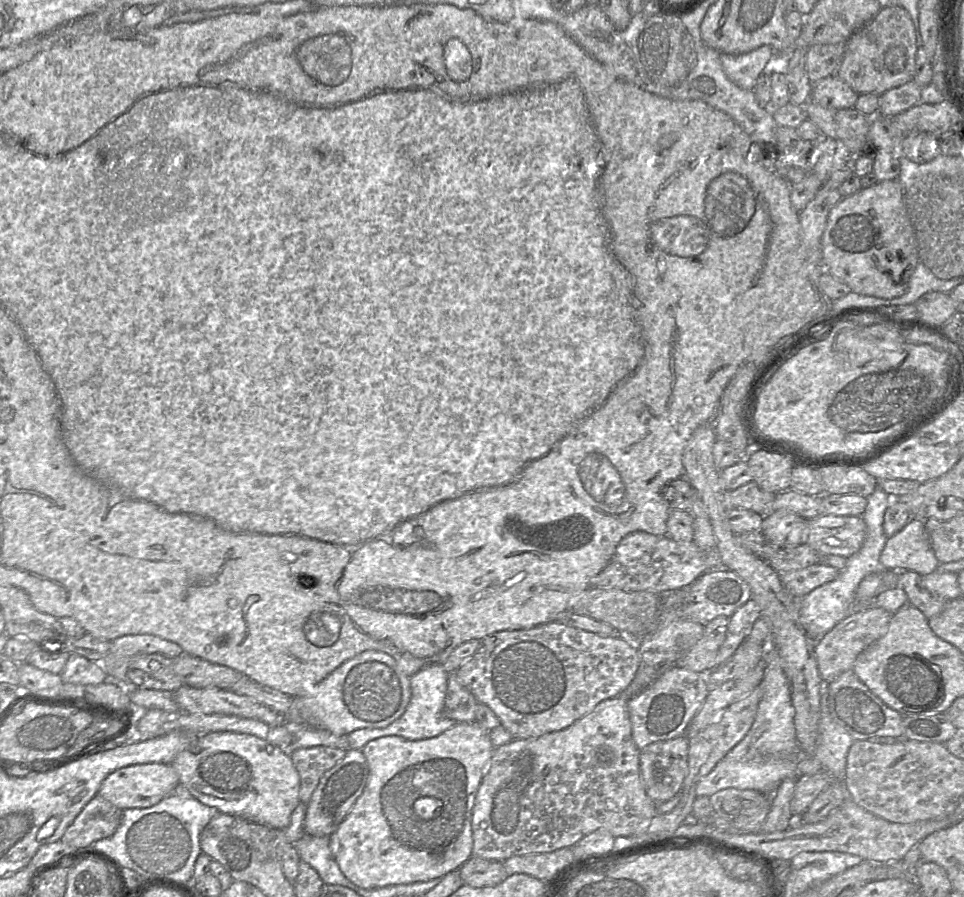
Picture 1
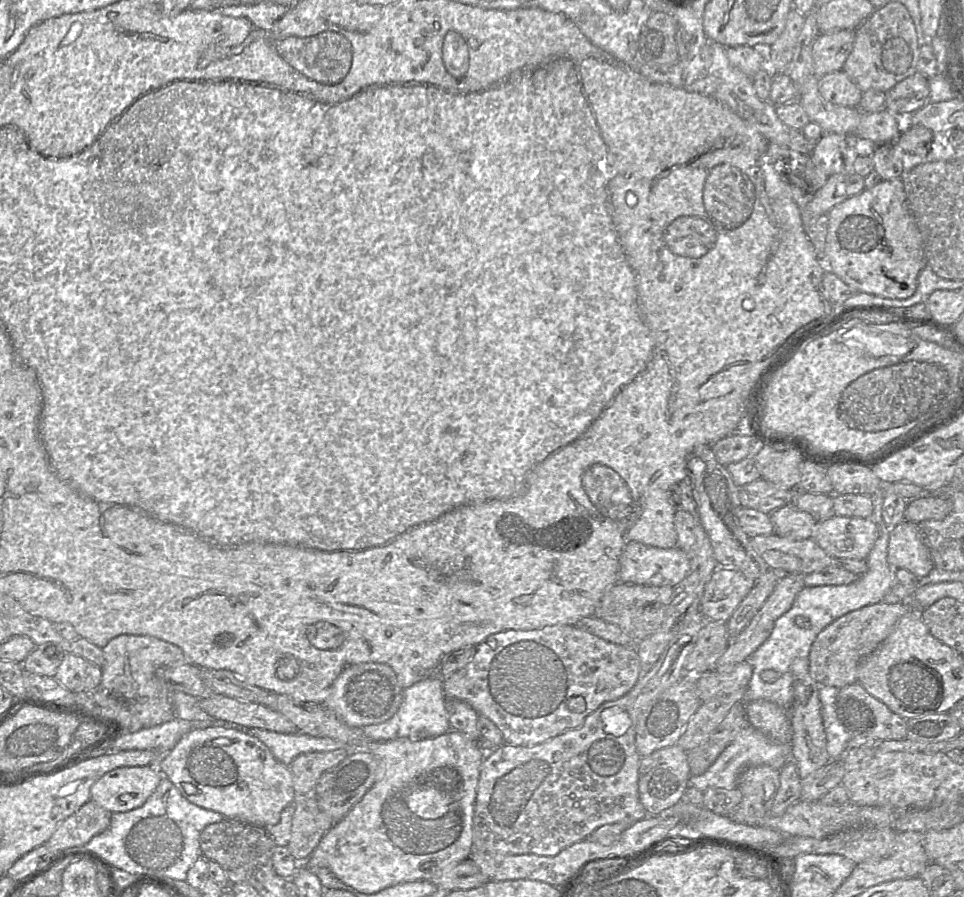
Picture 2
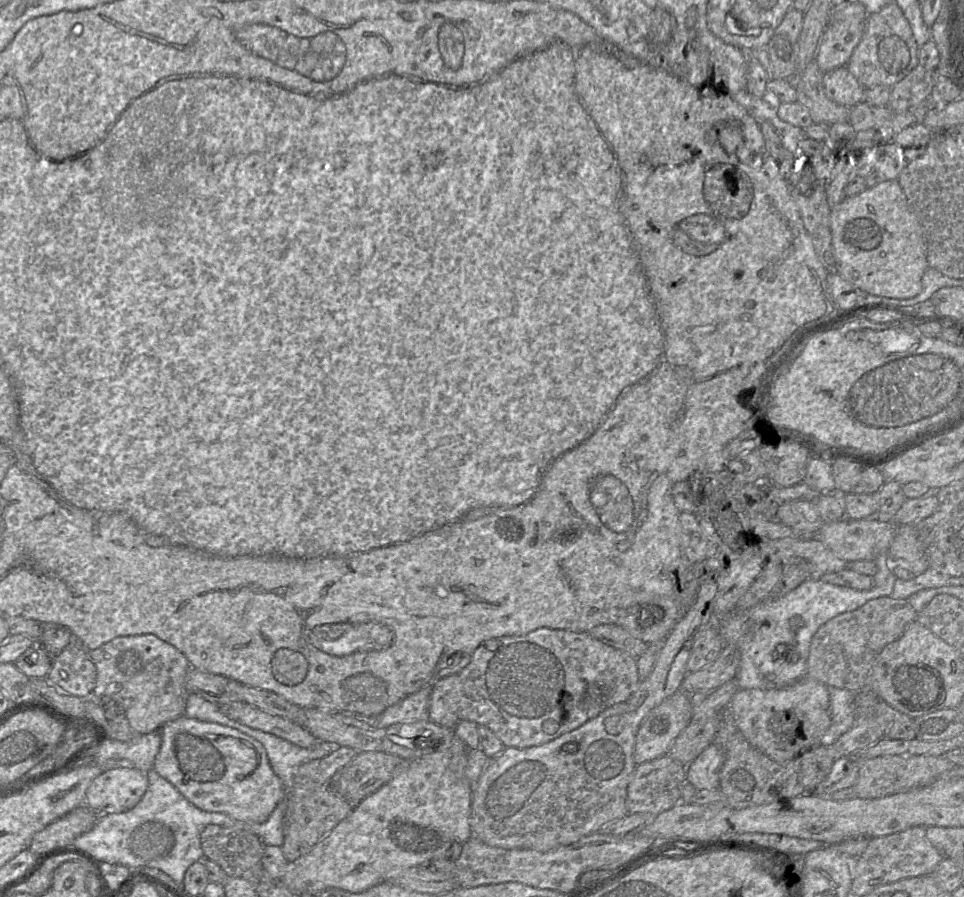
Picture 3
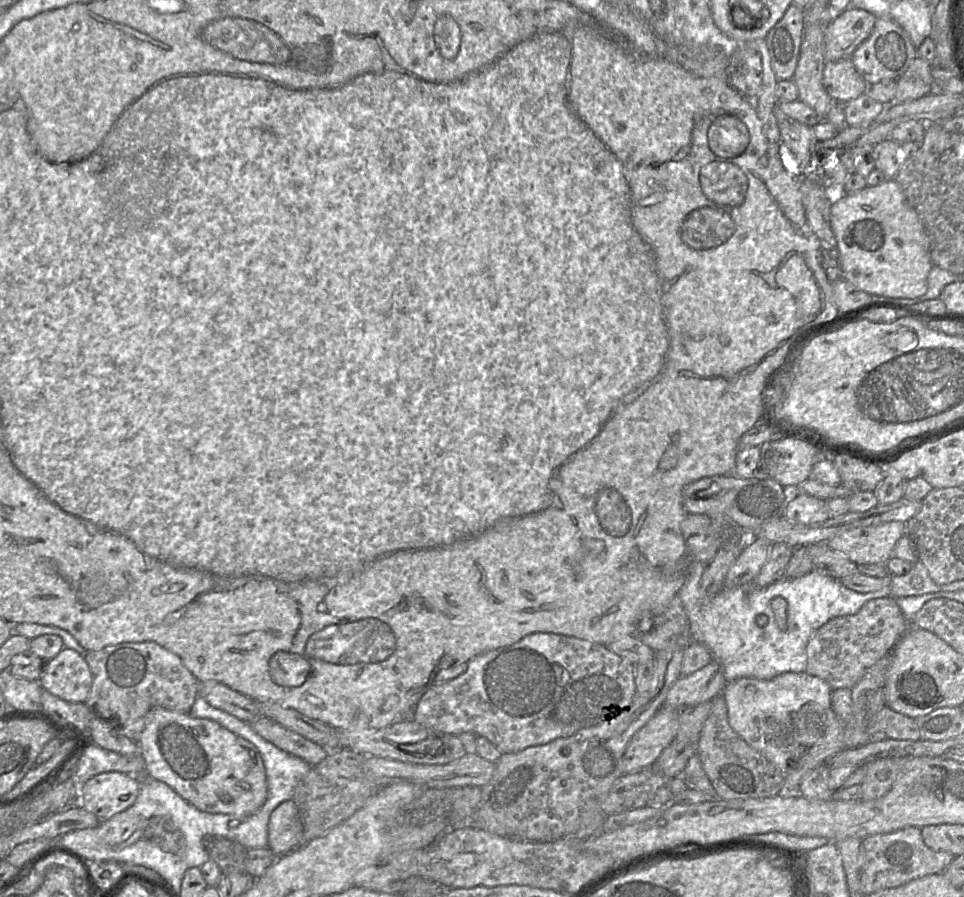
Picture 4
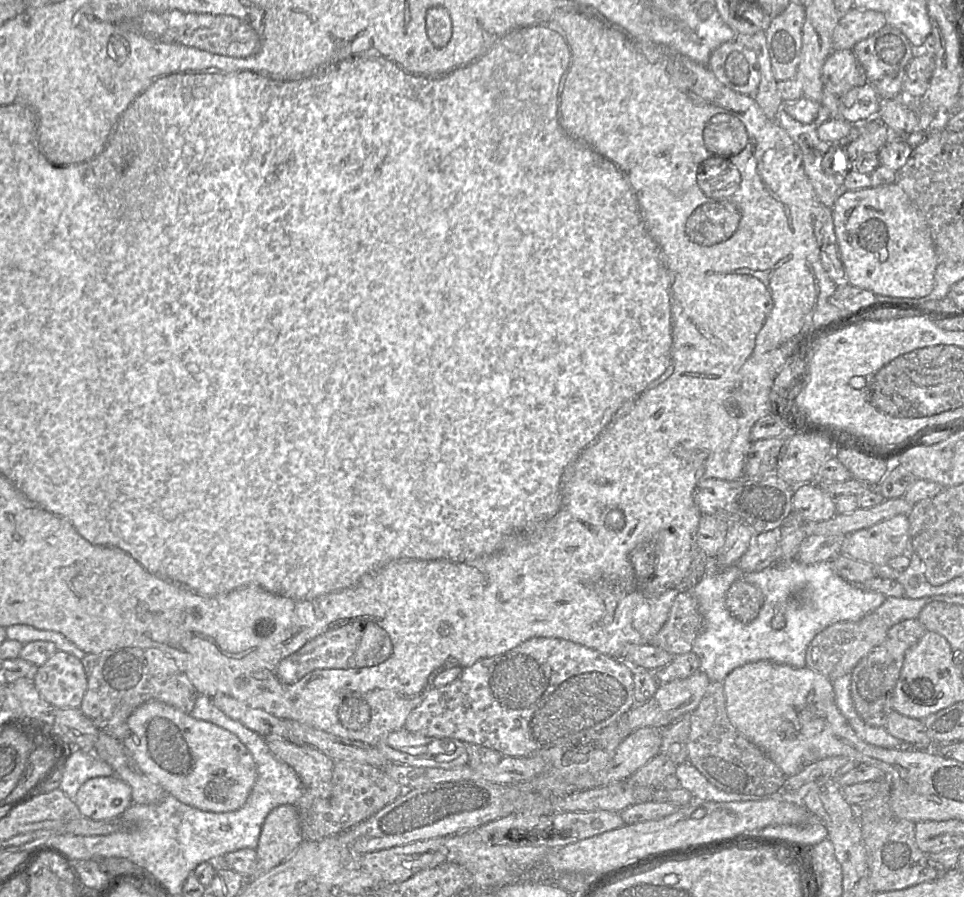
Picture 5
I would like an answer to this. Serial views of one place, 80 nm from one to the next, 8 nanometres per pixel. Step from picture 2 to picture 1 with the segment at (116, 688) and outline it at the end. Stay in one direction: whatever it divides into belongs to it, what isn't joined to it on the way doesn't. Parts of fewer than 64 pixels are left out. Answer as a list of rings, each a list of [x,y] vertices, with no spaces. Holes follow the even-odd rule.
[[[151,634],[125,635],[110,642],[111,652],[123,657],[160,654],[174,659],[184,653],[176,643]]]

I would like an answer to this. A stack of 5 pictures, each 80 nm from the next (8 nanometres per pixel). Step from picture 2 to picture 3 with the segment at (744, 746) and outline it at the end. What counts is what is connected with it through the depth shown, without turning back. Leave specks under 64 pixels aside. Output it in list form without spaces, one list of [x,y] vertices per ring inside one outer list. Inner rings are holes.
[[[710,744],[686,767],[686,780],[697,790],[719,789],[719,773],[724,760],[723,748]]]

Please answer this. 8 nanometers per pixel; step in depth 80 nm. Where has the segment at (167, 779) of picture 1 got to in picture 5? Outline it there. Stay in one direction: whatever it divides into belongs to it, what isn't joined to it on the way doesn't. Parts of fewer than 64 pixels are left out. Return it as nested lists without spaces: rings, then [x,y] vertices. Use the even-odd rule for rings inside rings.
[[[115,775],[95,777],[81,785],[74,802],[84,817],[97,821],[115,819],[132,804],[132,790]]]

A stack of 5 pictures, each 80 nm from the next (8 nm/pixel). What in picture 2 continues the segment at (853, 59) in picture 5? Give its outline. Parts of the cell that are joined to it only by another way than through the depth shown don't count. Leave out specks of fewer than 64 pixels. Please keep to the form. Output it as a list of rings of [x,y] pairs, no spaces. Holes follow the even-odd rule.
[[[843,70],[819,78],[818,90],[824,100],[846,107],[859,107],[863,94]]]

